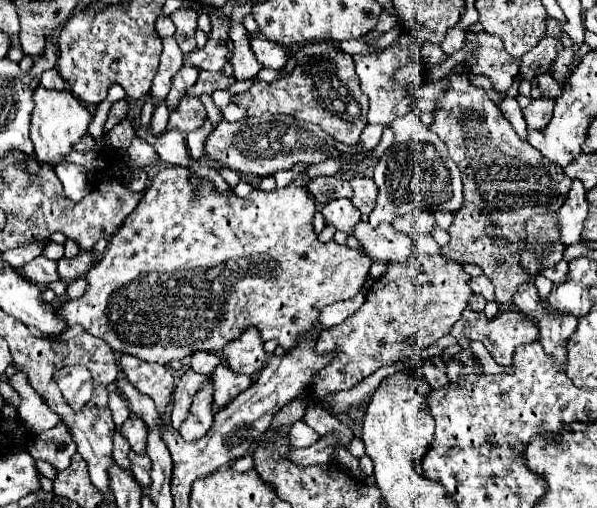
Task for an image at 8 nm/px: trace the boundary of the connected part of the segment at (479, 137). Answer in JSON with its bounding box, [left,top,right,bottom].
[429,64,571,304]

